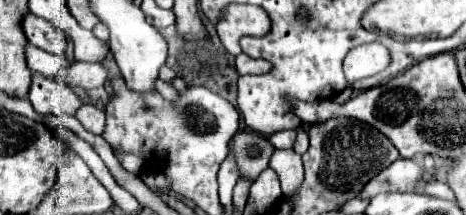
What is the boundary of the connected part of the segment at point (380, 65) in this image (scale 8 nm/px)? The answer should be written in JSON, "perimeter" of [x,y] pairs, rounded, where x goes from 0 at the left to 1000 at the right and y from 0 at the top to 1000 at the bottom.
{"perimeter":[[[796,195],[783,214],[758,223],[740,270],[740,353],[745,353],[749,400],[736,428],[727,428],[715,465],[719,474],[749,465],[758,437],[762,372],[775,372],[783,353],[800,353],[813,326],[826,326],[830,298],[835,298],[835,233],[813,195]]]}

